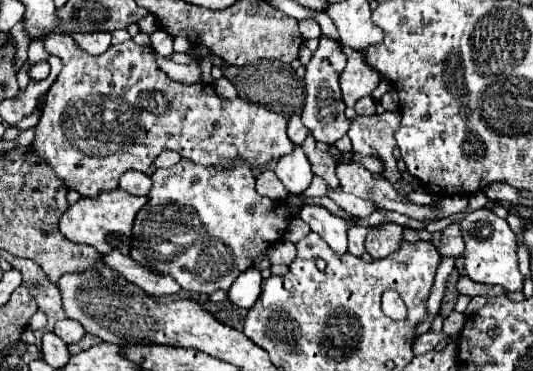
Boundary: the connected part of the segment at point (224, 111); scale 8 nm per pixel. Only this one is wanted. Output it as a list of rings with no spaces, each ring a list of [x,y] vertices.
[[[51,34],[43,40],[45,44],[45,50],[49,54],[55,54],[63,60],[63,70],[59,72],[57,80],[53,82],[53,86],[49,88],[47,92],[47,98],[45,98],[45,106],[43,106],[43,112],[41,112],[41,120],[37,124],[37,136],[35,136],[35,142],[33,142],[33,148],[35,152],[47,162],[53,166],[55,174],[65,182],[65,186],[69,190],[77,190],[81,196],[97,196],[99,192],[103,190],[113,190],[117,188],[119,184],[119,178],[121,174],[125,174],[127,170],[139,170],[139,172],[147,172],[147,168],[155,162],[155,158],[163,152],[163,150],[173,150],[173,152],[179,152],[181,156],[185,158],[191,158],[193,162],[197,164],[203,164],[203,166],[229,166],[233,158],[241,156],[249,166],[261,166],[261,164],[267,164],[271,162],[273,158],[281,158],[285,154],[289,154],[293,150],[293,142],[289,140],[287,136],[287,118],[277,114],[277,112],[271,112],[263,106],[257,106],[257,104],[251,104],[243,98],[231,98],[231,100],[225,100],[225,98],[219,98],[213,90],[211,84],[205,84],[205,82],[195,82],[195,84],[181,84],[181,82],[175,82],[171,80],[157,64],[157,56],[155,56],[155,50],[151,46],[139,46],[135,44],[133,40],[127,40],[123,44],[117,44],[117,46],[111,46],[105,54],[101,56],[93,56],[93,54],[87,54],[69,34]]]

